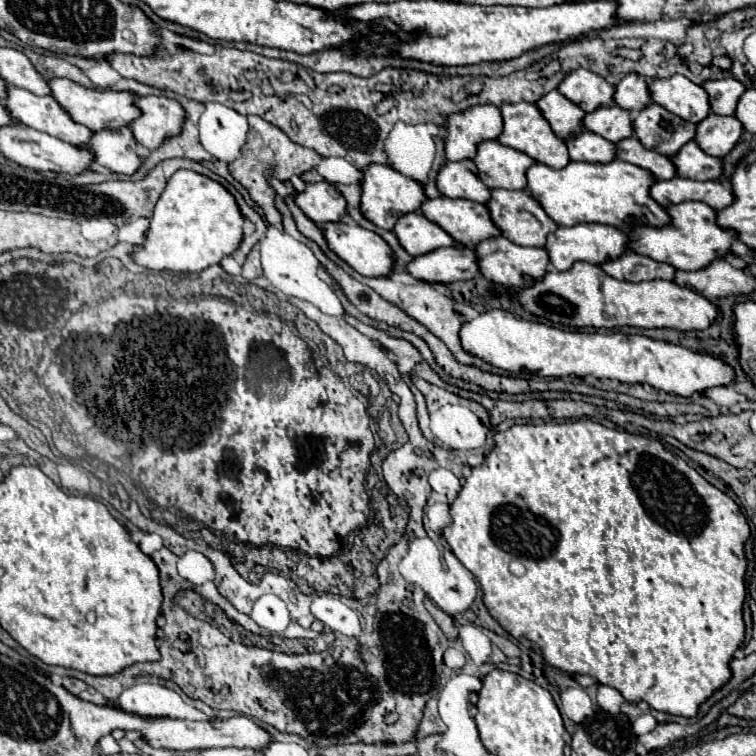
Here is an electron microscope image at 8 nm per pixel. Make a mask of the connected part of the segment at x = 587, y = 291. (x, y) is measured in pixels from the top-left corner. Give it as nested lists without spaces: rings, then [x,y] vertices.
[[[575,262],[573,264],[573,268],[571,270],[565,270],[565,272],[557,272],[555,268],[549,268],[549,274],[541,280],[541,282],[535,282],[535,286],[533,288],[523,288],[521,292],[519,292],[519,302],[523,304],[523,308],[525,310],[529,310],[529,312],[533,312],[535,316],[543,316],[543,318],[547,318],[549,322],[553,322],[553,324],[561,324],[561,326],[573,326],[573,328],[587,328],[587,326],[595,326],[595,328],[619,328],[619,326],[635,326],[635,328],[673,328],[673,330],[705,330],[705,328],[709,328],[715,320],[717,320],[717,316],[719,316],[719,308],[713,304],[713,302],[709,302],[705,296],[701,296],[701,294],[697,294],[695,290],[691,290],[691,288],[683,288],[683,286],[679,286],[679,284],[675,284],[675,282],[669,282],[669,280],[649,280],[649,282],[619,282],[619,280],[615,280],[615,278],[611,278],[611,276],[607,276],[603,270],[601,270],[601,266],[595,266],[595,264],[589,264],[589,262]]]

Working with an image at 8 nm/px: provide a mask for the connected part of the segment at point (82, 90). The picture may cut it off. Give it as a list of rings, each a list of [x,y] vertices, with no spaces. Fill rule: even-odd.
[[[53,78],[53,80],[49,80],[49,84],[51,84],[51,96],[55,100],[59,100],[59,104],[63,104],[63,108],[71,114],[71,118],[79,124],[87,124],[95,132],[129,126],[135,118],[141,116],[141,110],[135,104],[137,94],[133,94],[133,92],[119,92],[113,88],[101,88],[101,90],[87,88],[73,80],[67,80],[67,78]]]

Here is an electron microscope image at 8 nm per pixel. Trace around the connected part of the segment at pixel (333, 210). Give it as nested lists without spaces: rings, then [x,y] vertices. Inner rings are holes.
[[[329,182],[307,184],[307,188],[299,192],[295,200],[299,208],[317,224],[339,222],[347,214],[343,194]]]

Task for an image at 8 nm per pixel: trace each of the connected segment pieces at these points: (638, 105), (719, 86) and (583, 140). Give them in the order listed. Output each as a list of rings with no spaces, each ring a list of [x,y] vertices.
[[[627,74],[619,84],[615,92],[615,102],[629,110],[629,112],[641,112],[651,104],[651,90],[647,84],[647,78],[641,74]]]
[[[721,78],[721,80],[707,80],[703,84],[707,94],[711,96],[711,112],[721,116],[733,116],[739,104],[739,98],[747,90],[745,84],[741,84],[735,78]]]
[[[581,132],[575,140],[567,140],[569,156],[575,162],[591,162],[591,164],[609,164],[615,160],[615,144],[595,136],[595,132]]]

